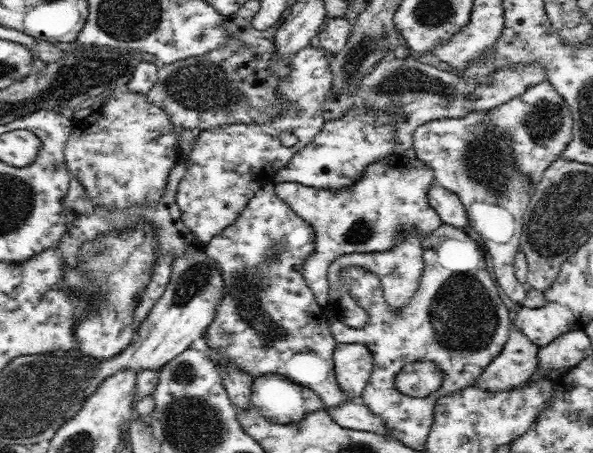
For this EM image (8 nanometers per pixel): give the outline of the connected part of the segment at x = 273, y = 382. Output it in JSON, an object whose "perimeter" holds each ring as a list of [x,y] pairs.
{"perimeter":[[[267,373],[254,379],[252,405],[258,408],[259,413],[266,420],[279,424],[301,422],[305,420],[305,416],[313,414],[312,412],[326,408],[321,397],[314,390],[278,373]]]}

